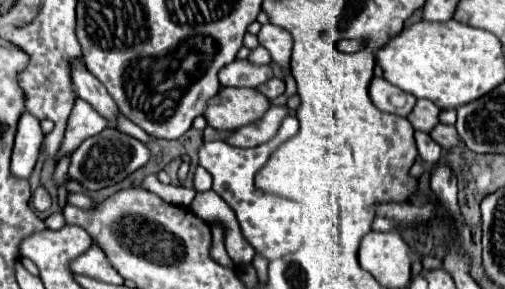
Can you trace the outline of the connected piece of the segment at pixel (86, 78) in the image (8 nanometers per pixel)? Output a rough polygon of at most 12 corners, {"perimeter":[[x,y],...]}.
{"perimeter":[[72,60],[76,94],[116,126],[116,104],[86,64]]}

